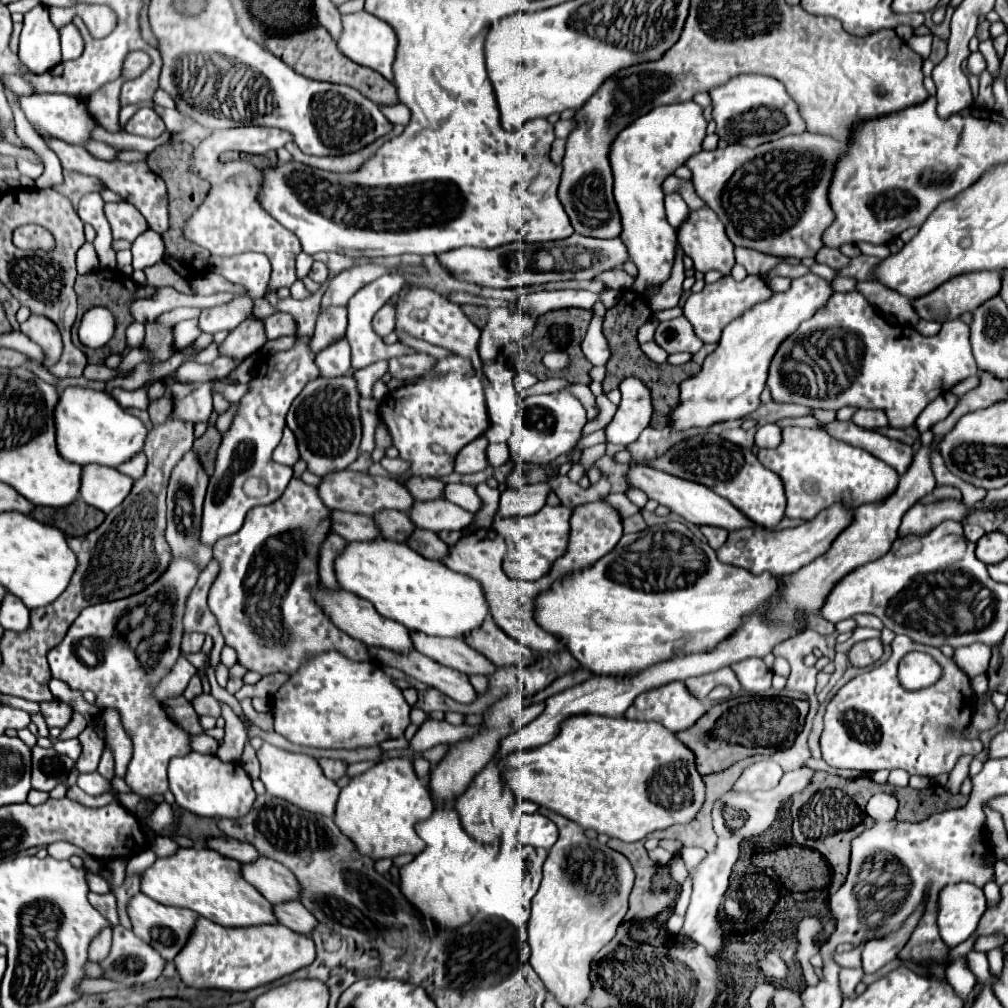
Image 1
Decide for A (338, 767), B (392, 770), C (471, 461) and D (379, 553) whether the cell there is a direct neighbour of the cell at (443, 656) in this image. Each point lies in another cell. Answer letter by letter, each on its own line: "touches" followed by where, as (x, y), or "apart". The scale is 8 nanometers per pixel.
A: apart
B: apart
C: apart
D: touches (435, 635)

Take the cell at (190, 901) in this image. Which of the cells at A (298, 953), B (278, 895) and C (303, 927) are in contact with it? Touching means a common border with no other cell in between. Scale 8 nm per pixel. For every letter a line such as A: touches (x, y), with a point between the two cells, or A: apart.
A: touches (235, 927)
B: touches (255, 887)
C: touches (274, 914)

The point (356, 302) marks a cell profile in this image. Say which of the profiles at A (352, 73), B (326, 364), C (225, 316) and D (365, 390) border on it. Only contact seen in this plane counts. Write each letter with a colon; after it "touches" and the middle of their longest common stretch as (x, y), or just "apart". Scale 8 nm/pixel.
A: apart
B: touches (350, 351)
C: apart
D: touches (372, 364)

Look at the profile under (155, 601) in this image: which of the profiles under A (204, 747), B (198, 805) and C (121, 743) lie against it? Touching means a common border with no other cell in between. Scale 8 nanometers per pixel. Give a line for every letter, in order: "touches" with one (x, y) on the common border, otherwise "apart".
A: touches (190, 742)
B: touches (168, 764)
C: touches (126, 735)

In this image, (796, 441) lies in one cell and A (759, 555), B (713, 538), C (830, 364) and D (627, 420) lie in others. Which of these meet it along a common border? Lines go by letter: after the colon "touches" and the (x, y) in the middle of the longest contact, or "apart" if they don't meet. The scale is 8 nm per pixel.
A: touches (829, 507)
B: apart
C: apart
D: apart

